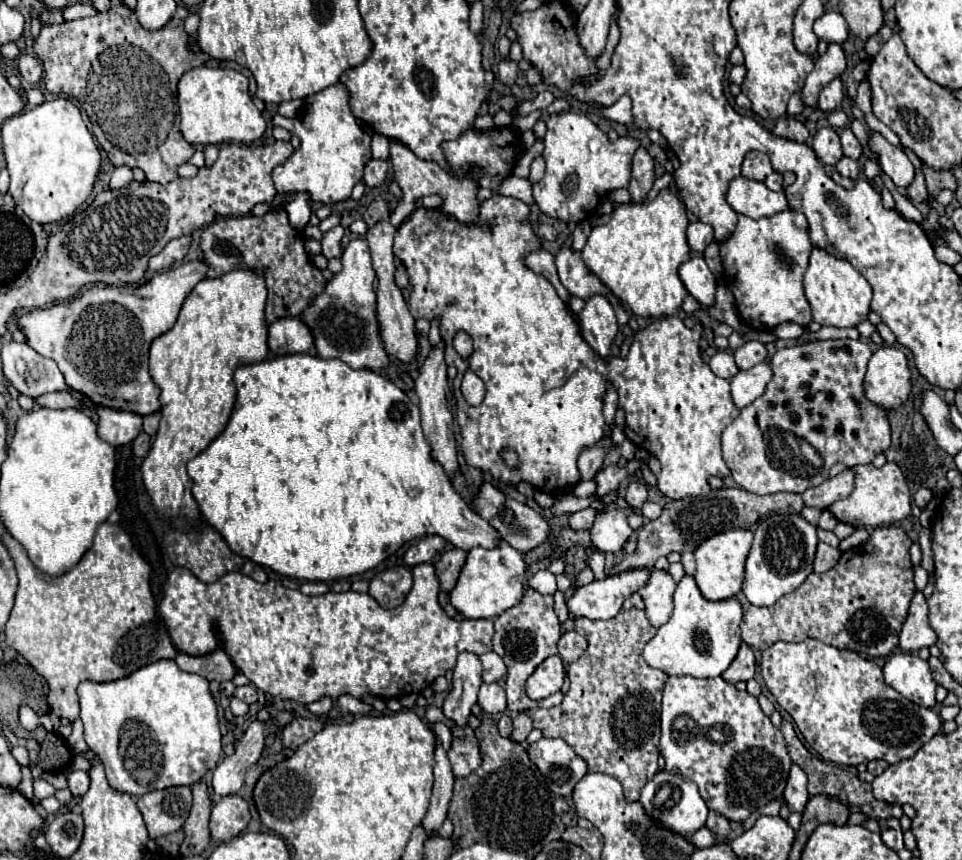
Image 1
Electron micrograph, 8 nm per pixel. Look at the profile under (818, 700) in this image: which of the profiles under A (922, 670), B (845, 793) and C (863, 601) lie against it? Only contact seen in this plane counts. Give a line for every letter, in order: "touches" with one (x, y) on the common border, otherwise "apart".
A: touches (901, 693)
B: touches (835, 763)
C: touches (823, 643)

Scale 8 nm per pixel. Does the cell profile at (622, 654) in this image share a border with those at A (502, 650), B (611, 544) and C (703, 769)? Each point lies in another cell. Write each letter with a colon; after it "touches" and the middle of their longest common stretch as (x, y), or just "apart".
A: touches (548, 707)
B: apart
C: touches (660, 716)

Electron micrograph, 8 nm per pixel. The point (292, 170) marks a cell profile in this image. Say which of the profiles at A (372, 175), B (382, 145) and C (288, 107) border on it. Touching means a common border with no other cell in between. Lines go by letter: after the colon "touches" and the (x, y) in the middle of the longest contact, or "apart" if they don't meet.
A: touches (363, 169)
B: touches (370, 148)
C: touches (295, 116)

